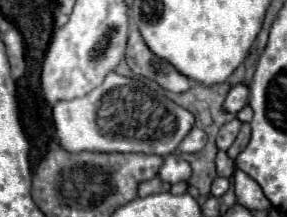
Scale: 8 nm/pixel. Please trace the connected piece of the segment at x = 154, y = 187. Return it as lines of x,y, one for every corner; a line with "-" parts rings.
153,177
153,179
139,185
139,197
147,197
153,193
161,193
161,179
159,177

